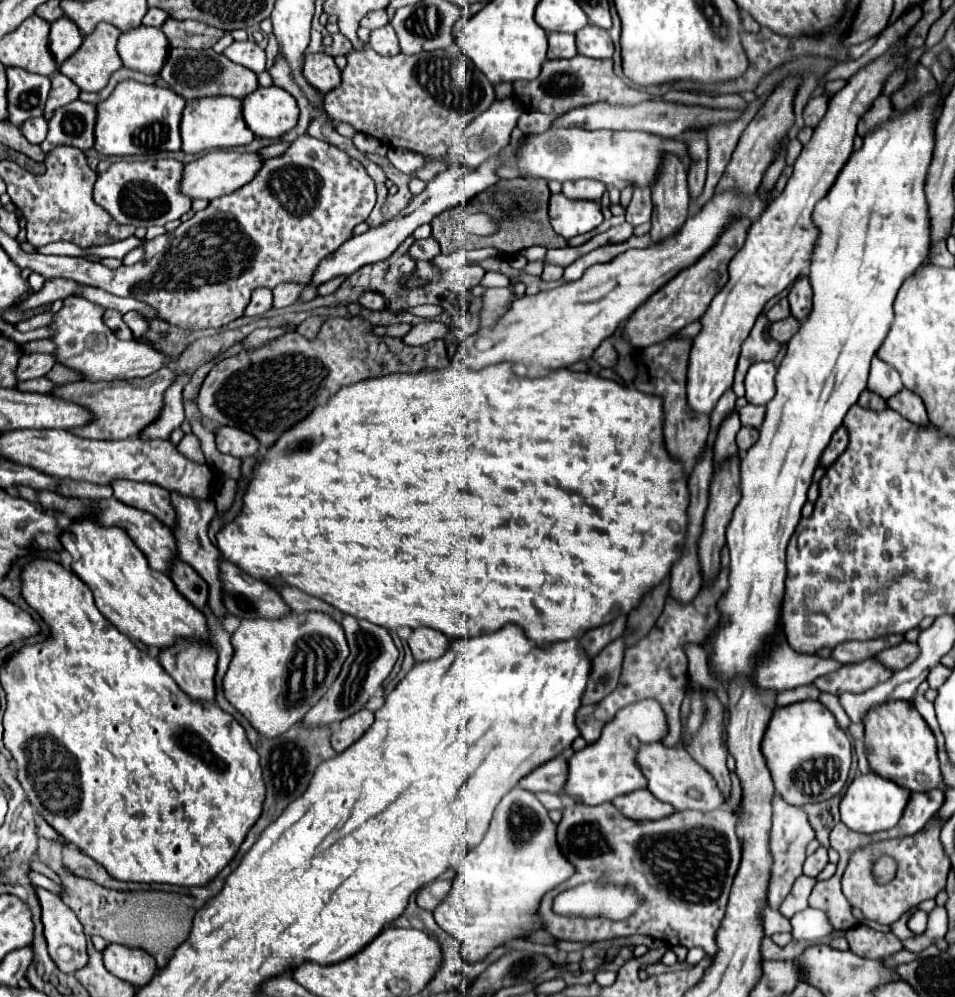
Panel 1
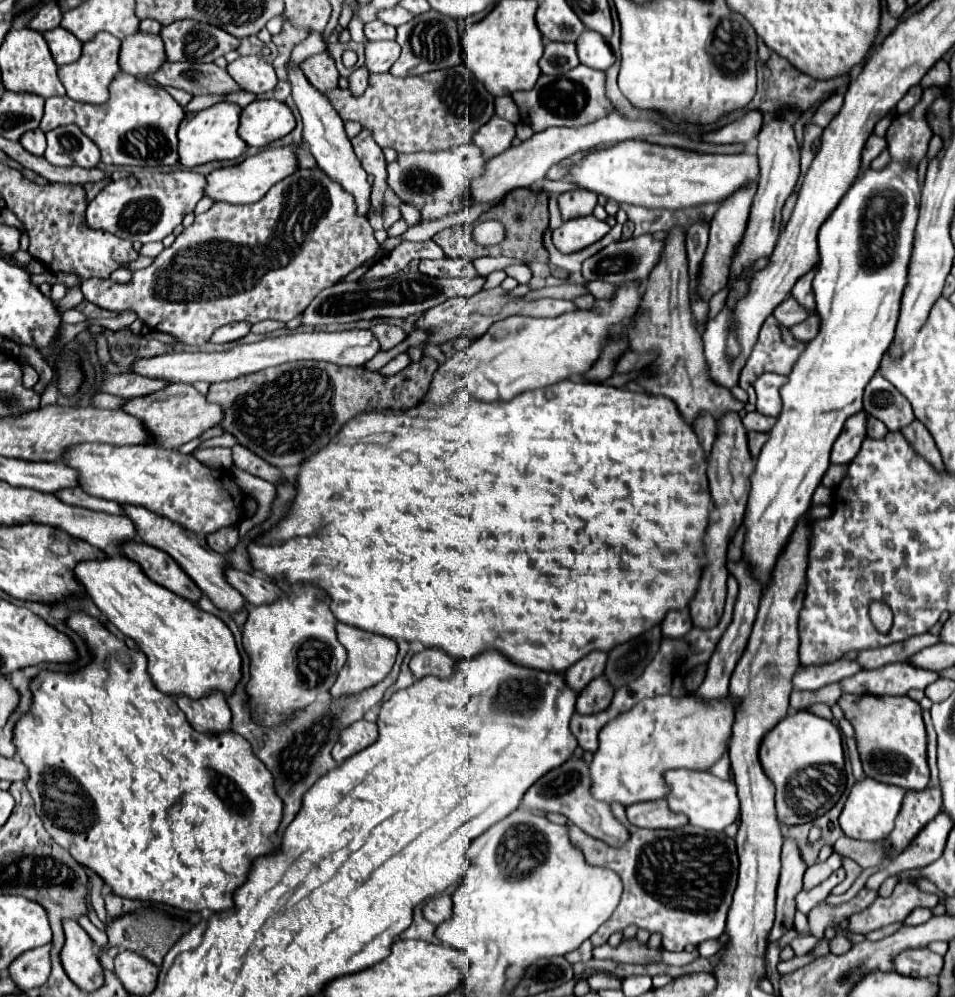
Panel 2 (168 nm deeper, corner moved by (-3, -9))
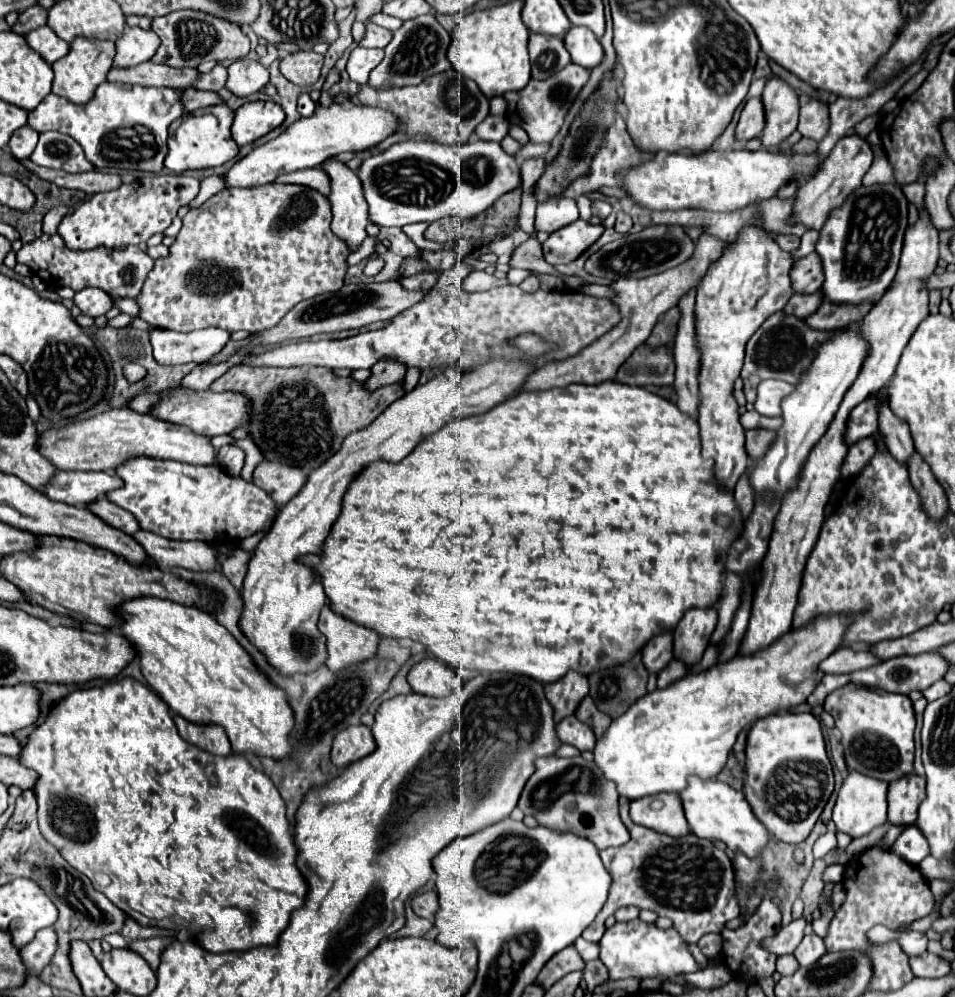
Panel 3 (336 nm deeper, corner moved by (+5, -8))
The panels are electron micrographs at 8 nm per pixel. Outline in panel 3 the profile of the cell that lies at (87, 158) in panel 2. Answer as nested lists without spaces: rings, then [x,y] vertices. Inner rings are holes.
[[[41,132],[39,144],[31,154],[31,160],[45,168],[61,168],[65,172],[87,172],[93,170],[93,164],[85,158],[83,148],[67,136],[59,132]]]

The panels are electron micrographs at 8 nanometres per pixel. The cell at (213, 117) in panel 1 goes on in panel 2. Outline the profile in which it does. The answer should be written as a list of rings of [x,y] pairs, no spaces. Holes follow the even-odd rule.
[[[217,103],[209,109],[197,111],[181,121],[177,137],[179,137],[179,163],[187,169],[193,169],[197,165],[209,163],[209,161],[225,161],[225,159],[237,159],[245,151],[243,139],[237,135],[239,127],[239,115],[241,107],[235,103]]]

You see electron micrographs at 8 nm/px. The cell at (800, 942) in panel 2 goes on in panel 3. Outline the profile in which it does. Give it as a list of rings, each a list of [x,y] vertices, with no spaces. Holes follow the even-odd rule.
[[[809,934],[809,936],[803,936],[801,944],[795,948],[793,956],[797,958],[797,962],[801,966],[809,966],[809,964],[815,964],[821,956],[825,954],[825,944],[823,940],[817,936],[817,934]]]

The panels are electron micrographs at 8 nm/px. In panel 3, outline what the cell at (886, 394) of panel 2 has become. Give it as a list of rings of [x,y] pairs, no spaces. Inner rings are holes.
[[[879,402],[877,410],[879,410],[877,412],[879,434],[883,436],[883,440],[887,440],[887,450],[891,452],[891,456],[895,456],[899,462],[905,464],[915,450],[907,422],[895,416],[887,402]]]

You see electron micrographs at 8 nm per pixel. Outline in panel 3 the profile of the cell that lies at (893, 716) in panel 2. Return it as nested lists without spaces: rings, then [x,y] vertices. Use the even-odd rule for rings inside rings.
[[[847,684],[827,696],[825,710],[835,718],[835,728],[841,732],[843,754],[851,770],[885,782],[913,774],[915,712],[909,696]]]

